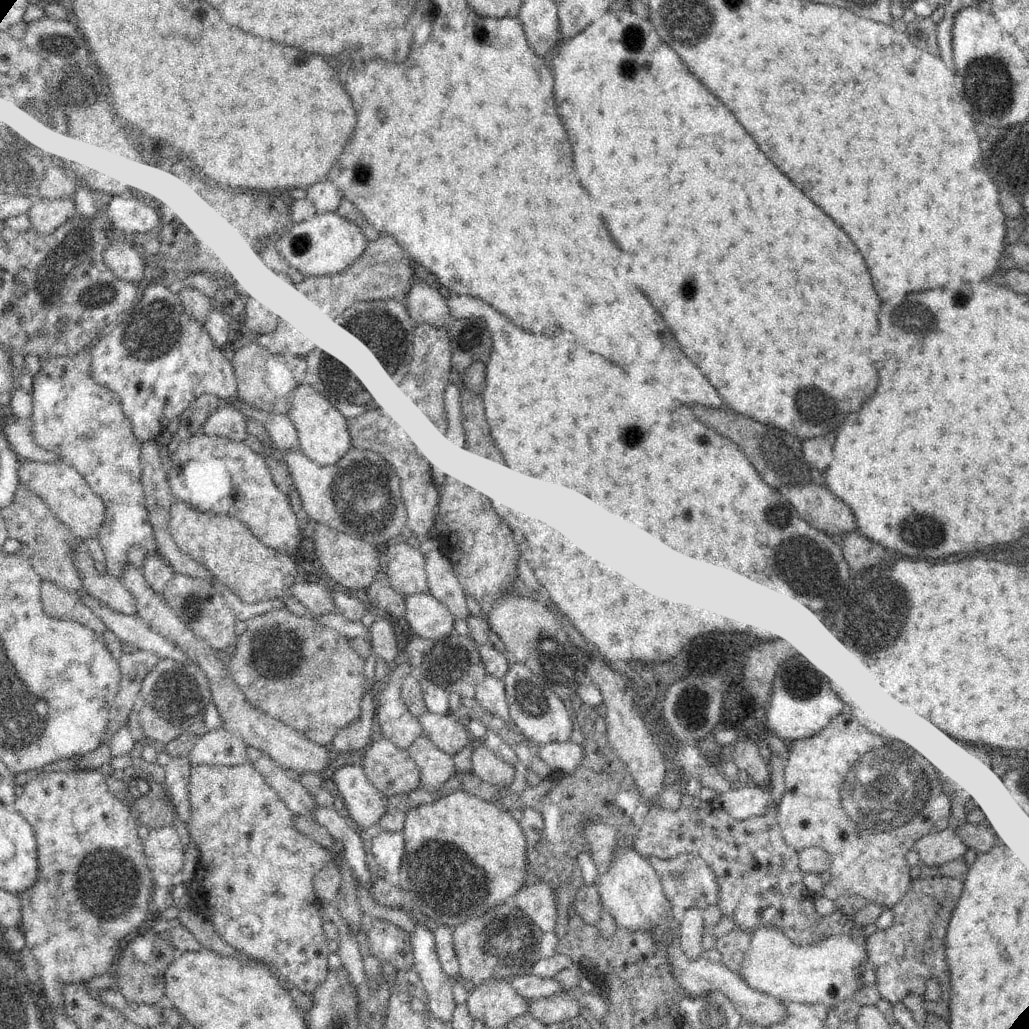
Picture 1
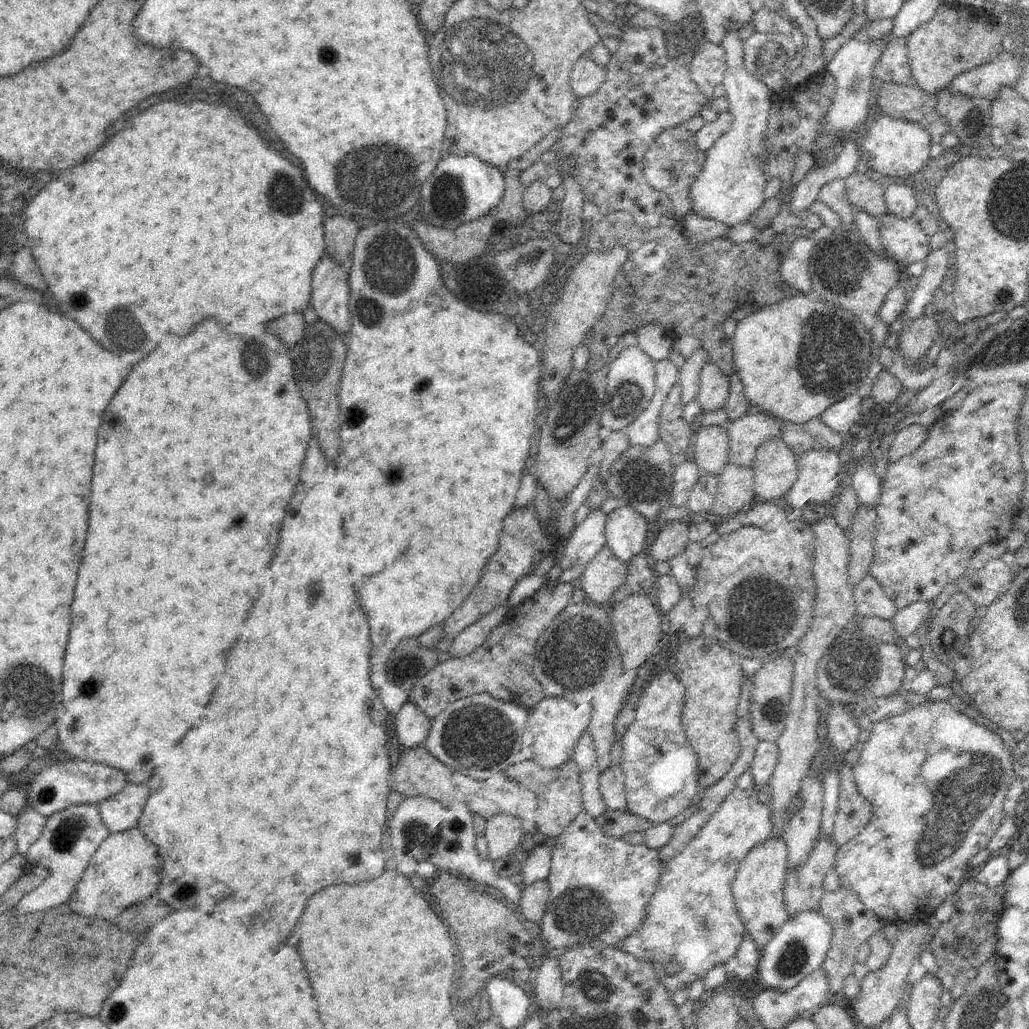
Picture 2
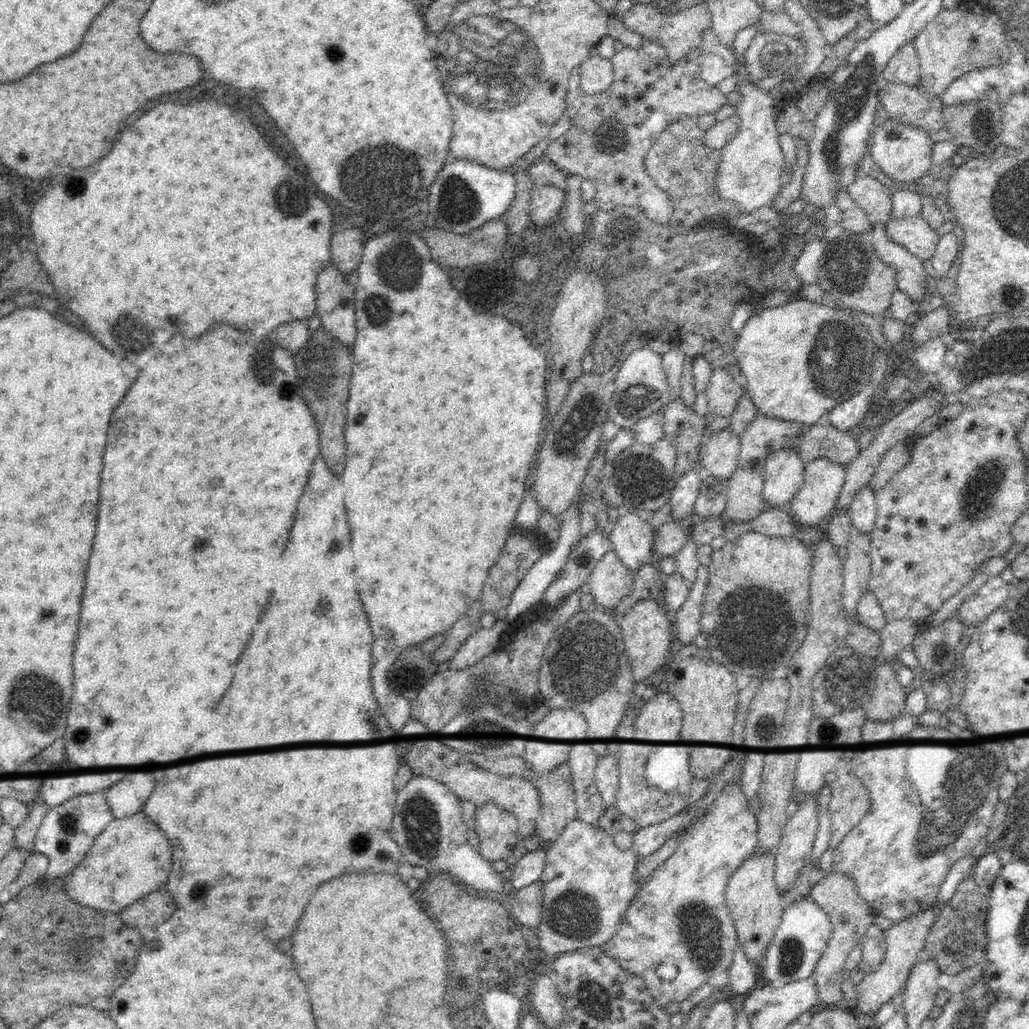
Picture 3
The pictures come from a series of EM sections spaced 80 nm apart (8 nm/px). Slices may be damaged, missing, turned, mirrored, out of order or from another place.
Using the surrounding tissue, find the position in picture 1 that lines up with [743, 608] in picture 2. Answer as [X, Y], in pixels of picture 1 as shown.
[291, 643]

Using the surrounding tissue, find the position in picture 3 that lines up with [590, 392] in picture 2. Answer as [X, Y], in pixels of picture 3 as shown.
[596, 390]

